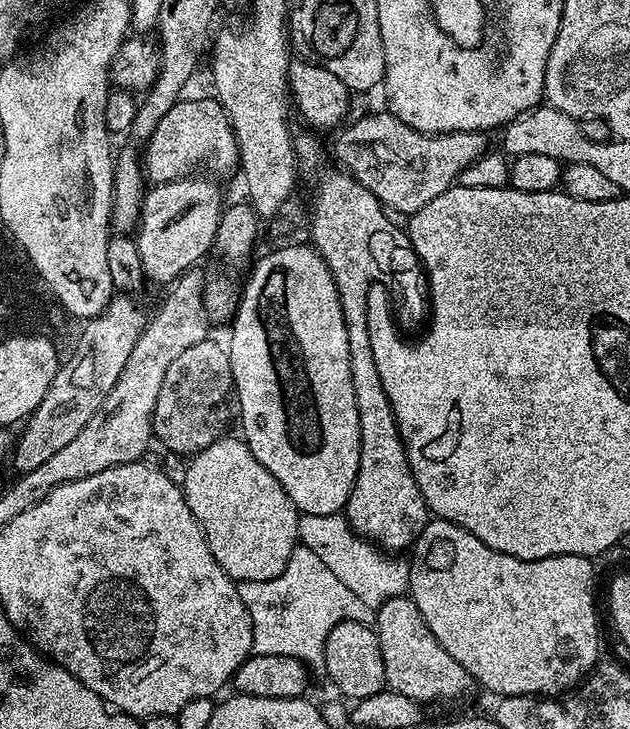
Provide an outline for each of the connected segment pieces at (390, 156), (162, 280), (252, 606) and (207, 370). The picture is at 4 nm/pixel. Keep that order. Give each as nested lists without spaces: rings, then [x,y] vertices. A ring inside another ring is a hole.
[[[381,110],[374,114],[367,113],[357,117],[352,126],[347,125],[338,135],[336,156],[338,161],[366,190],[370,190],[379,198],[385,209],[393,213],[411,214],[422,210],[426,202],[438,198],[438,194],[455,185],[462,169],[476,161],[489,151],[488,136],[485,133],[460,131],[447,133],[426,133],[406,126],[397,116]]]
[[[193,174],[168,184],[149,187],[145,191],[134,239],[142,258],[145,277],[149,281],[157,280],[163,286],[171,285],[177,276],[184,275],[207,252],[213,251],[220,214],[226,207],[226,200],[220,197],[220,188],[215,184],[215,179],[200,178]]]
[[[296,547],[290,554],[290,562],[286,562],[286,570],[269,580],[262,582],[239,581],[240,597],[252,619],[252,650],[255,654],[286,654],[290,658],[298,658],[308,665],[313,673],[324,672],[324,647],[326,638],[334,626],[343,620],[353,620],[372,626],[376,623],[376,613],[362,598],[358,598],[345,584],[335,576],[318,554]]]
[[[215,338],[194,342],[194,346],[190,346],[190,350],[182,350],[182,354],[178,354],[174,362],[170,362],[170,370],[166,370],[162,391],[158,393],[158,406],[154,406],[153,437],[158,444],[160,440],[162,447],[177,452],[178,455],[184,456],[183,458],[191,457],[225,435],[224,427],[228,424],[228,400],[230,404],[233,396],[234,385],[227,347],[221,341],[219,344]]]

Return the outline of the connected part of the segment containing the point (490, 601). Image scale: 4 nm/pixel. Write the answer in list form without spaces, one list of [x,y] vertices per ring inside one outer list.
[[[432,518],[410,549],[408,592],[418,610],[422,610],[422,618],[426,618],[426,626],[430,626],[434,638],[438,638],[438,642],[446,646],[446,654],[450,654],[450,658],[454,658],[454,662],[458,662],[458,666],[462,666],[462,670],[466,670],[477,685],[481,684],[482,687],[496,692],[497,697],[539,694],[545,698],[552,698],[575,689],[601,659],[600,620],[596,617],[596,596],[592,593],[596,588],[596,572],[592,569],[592,564],[593,561],[587,556],[551,556],[541,560],[514,558],[510,554],[502,554],[486,546],[477,536],[470,534],[464,528],[459,528],[449,520]]]

